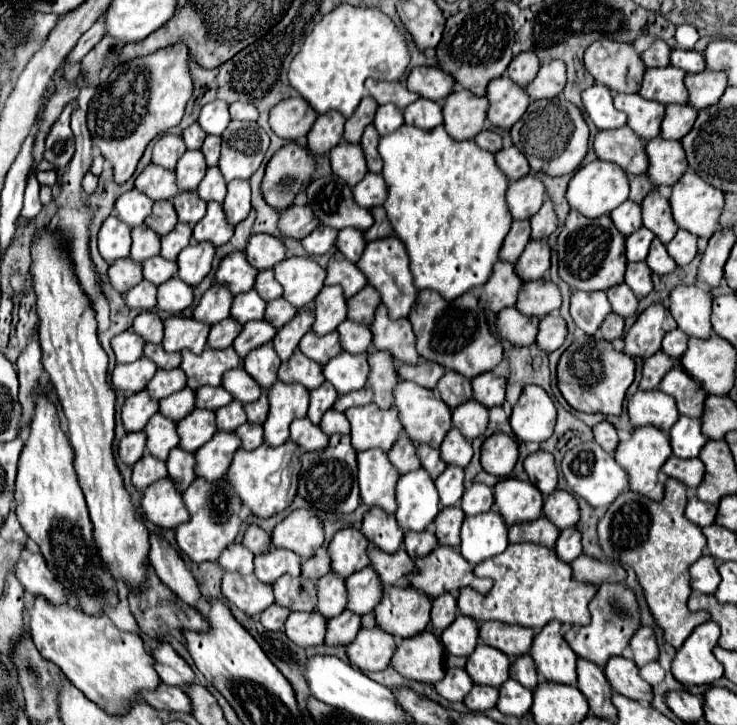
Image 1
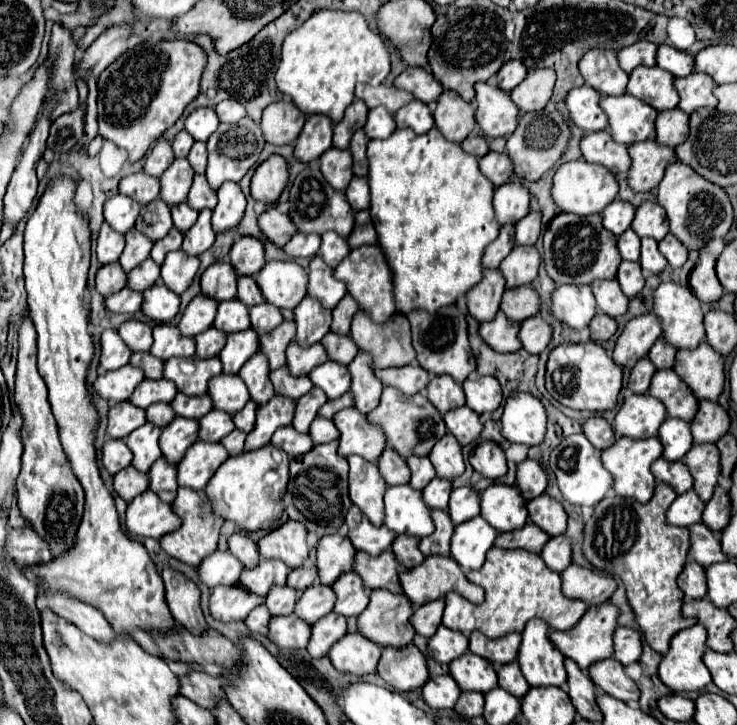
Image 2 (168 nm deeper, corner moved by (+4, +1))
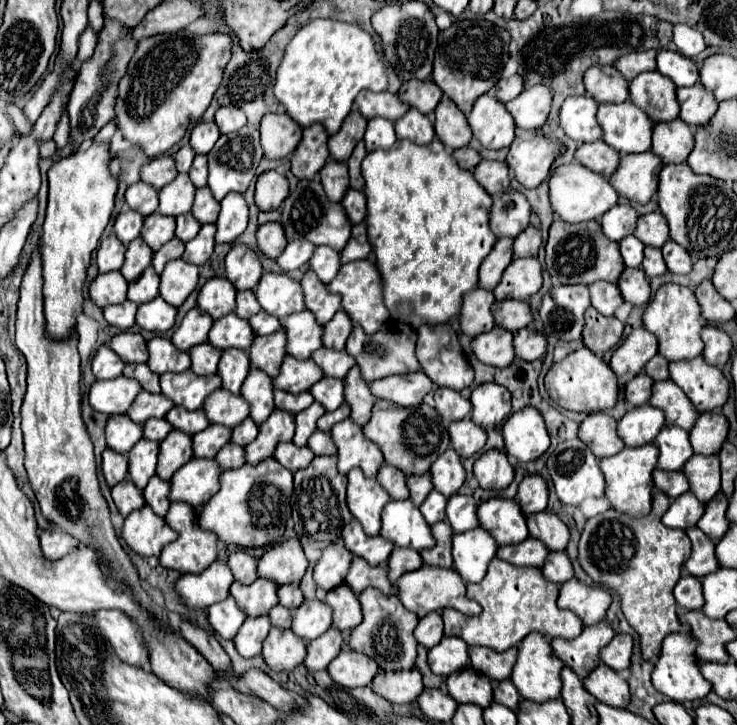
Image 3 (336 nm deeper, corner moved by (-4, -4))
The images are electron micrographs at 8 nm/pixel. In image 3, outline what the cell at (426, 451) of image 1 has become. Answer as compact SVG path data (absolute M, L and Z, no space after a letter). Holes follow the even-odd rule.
M431 473L411 475L411 477L407 477L407 485L409 485L409 491L411 491L411 501L419 507L425 501L425 497L433 491Z

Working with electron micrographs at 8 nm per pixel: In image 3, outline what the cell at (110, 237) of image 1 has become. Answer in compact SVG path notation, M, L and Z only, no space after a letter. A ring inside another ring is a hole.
M113 233L107 239L103 239L103 243L101 243L99 251L97 251L99 273L121 269L121 265L125 261L125 251L127 251L127 247Z

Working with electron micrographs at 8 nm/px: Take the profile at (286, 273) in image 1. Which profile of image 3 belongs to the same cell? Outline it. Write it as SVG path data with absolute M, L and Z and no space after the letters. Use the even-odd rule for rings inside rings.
M263 273L261 281L257 283L255 295L263 311L275 315L277 319L289 317L305 309L303 287L287 273Z

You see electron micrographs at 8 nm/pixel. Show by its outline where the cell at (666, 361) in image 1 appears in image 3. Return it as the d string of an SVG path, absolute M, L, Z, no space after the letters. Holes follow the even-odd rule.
M639 373L625 387L625 399L627 399L627 403L631 407L647 403L649 397L651 397L651 387L653 387L653 379L647 377L647 373Z

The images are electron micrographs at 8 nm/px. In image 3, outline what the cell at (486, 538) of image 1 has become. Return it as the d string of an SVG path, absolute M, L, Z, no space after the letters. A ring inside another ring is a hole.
M481 527L453 535L453 563L465 583L479 583L485 577L495 551L497 541Z

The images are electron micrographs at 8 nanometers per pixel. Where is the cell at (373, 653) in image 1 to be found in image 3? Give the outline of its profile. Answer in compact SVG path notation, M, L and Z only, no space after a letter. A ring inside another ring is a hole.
M345 647L327 667L329 675L335 683L343 687L363 687L373 681L379 671L379 665L371 661L371 657L363 653L355 653L355 649Z

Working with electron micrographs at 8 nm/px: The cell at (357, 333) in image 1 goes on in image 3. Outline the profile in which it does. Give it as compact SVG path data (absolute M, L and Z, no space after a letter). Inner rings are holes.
M327 347L317 349L315 355L311 355L311 359L329 377L345 377L349 369L355 367L355 359L347 351L337 351L337 349L327 349Z

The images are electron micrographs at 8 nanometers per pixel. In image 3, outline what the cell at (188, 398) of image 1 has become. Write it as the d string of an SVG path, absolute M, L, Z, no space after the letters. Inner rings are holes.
M149 419L143 425L143 437L151 441L163 441L171 431L171 425L167 425L167 419Z

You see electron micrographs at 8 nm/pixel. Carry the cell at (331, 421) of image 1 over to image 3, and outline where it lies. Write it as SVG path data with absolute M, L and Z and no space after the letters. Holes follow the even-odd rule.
M315 431L315 433L309 437L307 447L309 447L315 455L335 455L335 453L337 453L335 443L331 441L331 435L329 435L329 433L323 433L323 431Z

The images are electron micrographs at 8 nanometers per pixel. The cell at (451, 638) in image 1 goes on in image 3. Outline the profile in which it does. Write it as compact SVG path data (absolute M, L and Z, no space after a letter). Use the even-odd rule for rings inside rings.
M443 637L431 651L429 651L429 667L435 675L451 675L469 665L467 645L459 637Z

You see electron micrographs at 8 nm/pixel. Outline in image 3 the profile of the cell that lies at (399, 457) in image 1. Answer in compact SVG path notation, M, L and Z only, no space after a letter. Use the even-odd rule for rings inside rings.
M383 465L377 473L377 481L385 487L385 491L391 495L391 499L407 499L409 489L405 483L405 473L401 469L395 469L393 465Z

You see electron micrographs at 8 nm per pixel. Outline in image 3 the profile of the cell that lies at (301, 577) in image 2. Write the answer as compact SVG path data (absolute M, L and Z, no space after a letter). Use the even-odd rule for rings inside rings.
M295 583L295 585L281 585L277 593L279 593L279 603L289 607L289 609L297 609L303 603L303 591L301 591L299 583Z

